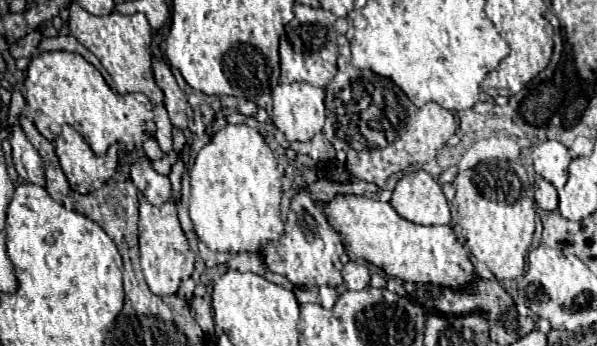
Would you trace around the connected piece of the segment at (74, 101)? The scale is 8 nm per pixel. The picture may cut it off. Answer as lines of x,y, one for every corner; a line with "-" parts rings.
42,52
30,60
30,66
26,68
24,76
24,98
30,110
30,116
34,120
36,130
46,138
46,140
56,140
60,134
62,124
70,124
76,128
88,146
96,154
104,154
112,142
124,142
126,150
134,150
142,146
142,140
146,134
154,134
154,122
152,122
152,102
148,100
146,94
130,94
130,96
120,96
108,88
104,82
102,74
86,62
80,54
76,52

